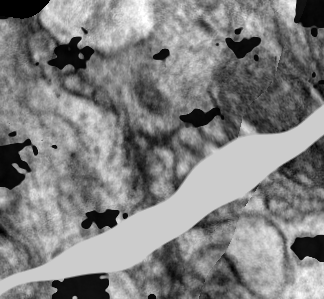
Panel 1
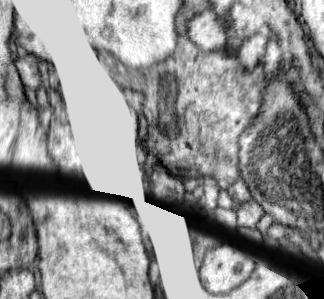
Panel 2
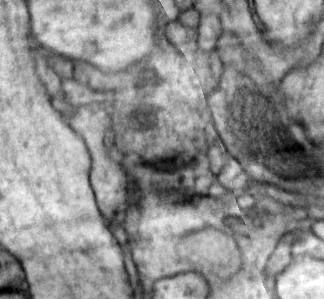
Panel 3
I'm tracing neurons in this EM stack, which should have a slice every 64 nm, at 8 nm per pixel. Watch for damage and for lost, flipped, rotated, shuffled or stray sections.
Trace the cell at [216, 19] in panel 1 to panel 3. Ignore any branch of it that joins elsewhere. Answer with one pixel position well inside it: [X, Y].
[210, 31]

